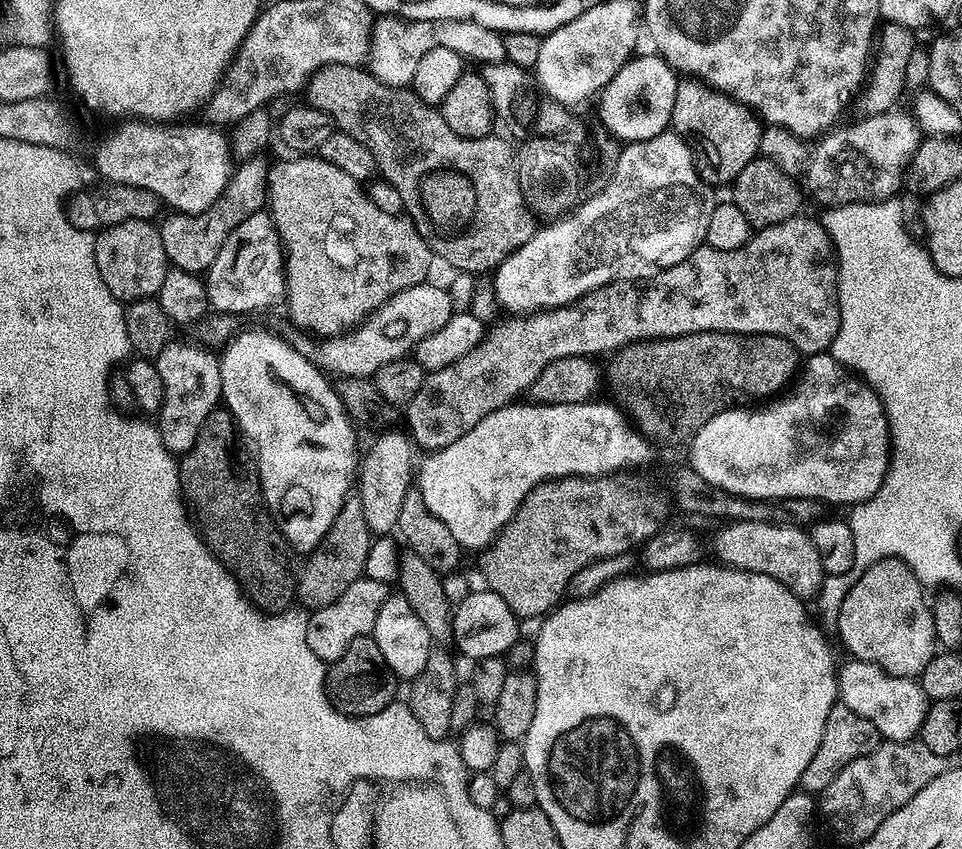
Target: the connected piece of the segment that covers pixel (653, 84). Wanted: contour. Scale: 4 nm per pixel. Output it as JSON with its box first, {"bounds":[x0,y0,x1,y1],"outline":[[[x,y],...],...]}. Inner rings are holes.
{"bounds":[598,54,678,141],"outline":[[[658,54],[651,55],[637,55],[629,60],[598,93],[600,120],[604,123],[605,130],[617,141],[654,138],[665,132],[672,123],[678,76],[662,57]]]}

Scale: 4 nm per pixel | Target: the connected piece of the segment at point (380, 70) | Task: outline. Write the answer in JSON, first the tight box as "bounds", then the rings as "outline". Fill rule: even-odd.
{"bounds":[370,18,507,86],"outline":[[[380,18],[372,26],[372,50],[370,53],[370,71],[377,76],[383,84],[394,84],[397,86],[411,85],[414,78],[414,70],[418,62],[426,54],[426,50],[434,50],[434,46],[445,44],[450,50],[454,50],[465,61],[477,60],[480,66],[489,64],[501,64],[506,60],[507,50],[505,37],[493,28],[487,28],[474,20],[402,20],[399,18]]]}

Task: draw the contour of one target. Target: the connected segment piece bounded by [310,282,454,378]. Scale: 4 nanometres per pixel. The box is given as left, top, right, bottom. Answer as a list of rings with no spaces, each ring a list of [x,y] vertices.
[[[433,282],[415,284],[394,294],[362,324],[338,336],[321,339],[310,351],[310,359],[317,368],[336,376],[375,377],[386,362],[405,359],[434,330],[442,330],[452,317],[452,296]]]

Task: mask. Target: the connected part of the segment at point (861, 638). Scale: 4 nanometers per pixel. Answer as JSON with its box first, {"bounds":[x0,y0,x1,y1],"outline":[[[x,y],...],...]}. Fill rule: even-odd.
{"bounds":[836,556,938,677],"outline":[[[886,556],[859,573],[860,577],[848,588],[840,613],[836,616],[836,632],[844,643],[849,657],[876,664],[891,676],[919,677],[920,671],[938,651],[934,630],[934,618],[929,601],[924,601],[925,585],[920,583],[905,560],[898,556]]]}

